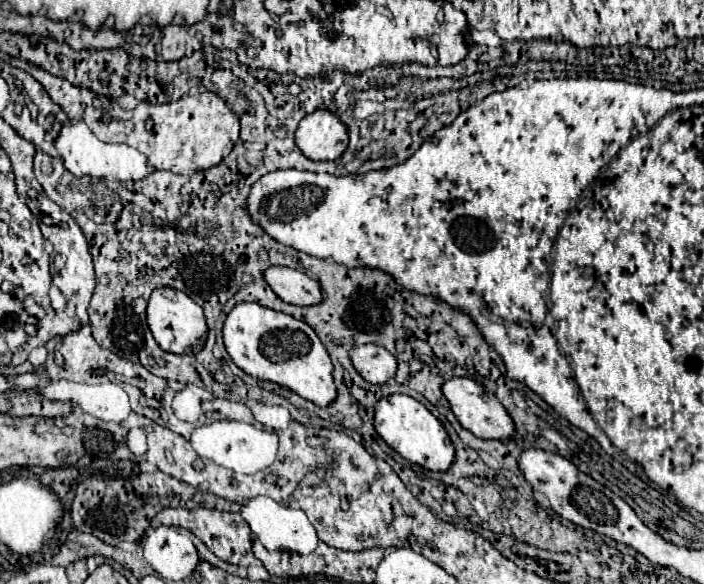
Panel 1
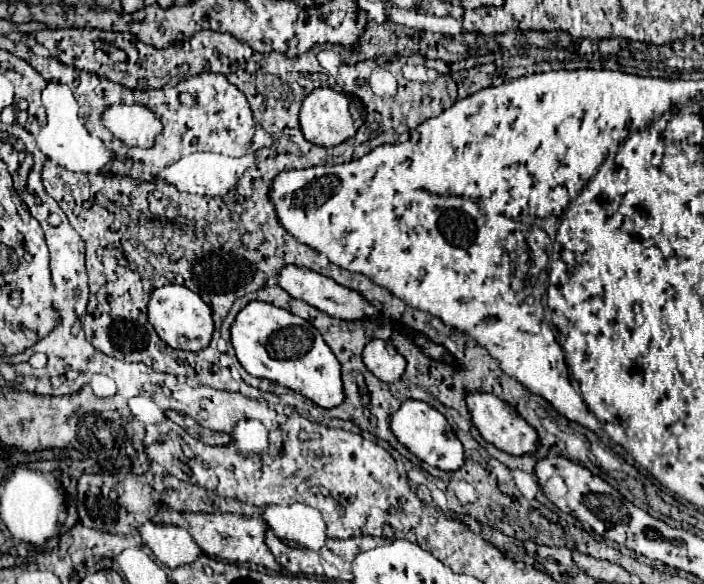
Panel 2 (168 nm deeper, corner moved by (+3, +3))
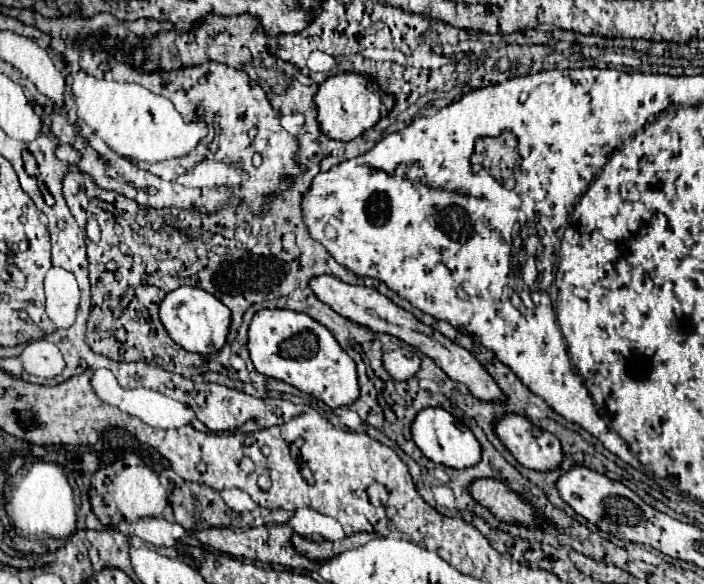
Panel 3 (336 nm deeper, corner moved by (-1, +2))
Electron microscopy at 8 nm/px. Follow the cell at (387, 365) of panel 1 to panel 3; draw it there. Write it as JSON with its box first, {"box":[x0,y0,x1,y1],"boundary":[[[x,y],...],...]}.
{"box":[384,348,420,380],"boundary":[[[398,348],[384,354],[384,368],[394,380],[408,380],[420,370],[420,358],[416,352],[408,352],[408,348]]]}

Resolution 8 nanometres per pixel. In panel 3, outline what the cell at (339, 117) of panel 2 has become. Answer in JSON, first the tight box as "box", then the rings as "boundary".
{"box":[316,72,394,140],"boundary":[[[340,72],[330,76],[316,94],[318,122],[322,132],[334,140],[352,140],[386,117],[394,106],[394,98],[383,92],[377,81],[356,72]]]}

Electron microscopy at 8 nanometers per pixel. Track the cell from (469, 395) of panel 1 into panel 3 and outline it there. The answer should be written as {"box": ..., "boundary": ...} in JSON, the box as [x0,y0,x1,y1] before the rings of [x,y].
{"box":[496,414,564,472],"boundary":[[[506,414],[496,424],[496,434],[524,468],[548,472],[562,464],[564,454],[560,440],[554,434],[534,426],[524,416]]]}

